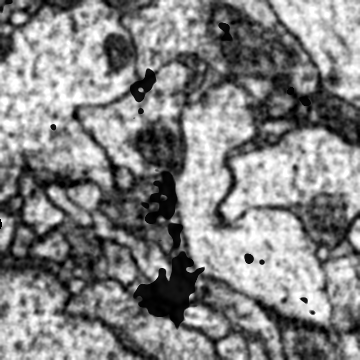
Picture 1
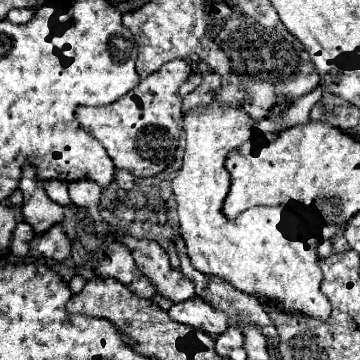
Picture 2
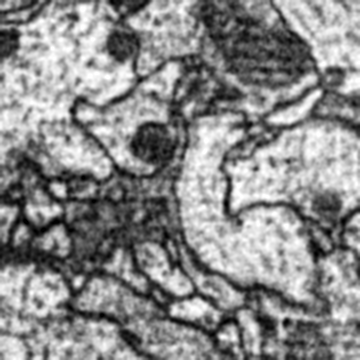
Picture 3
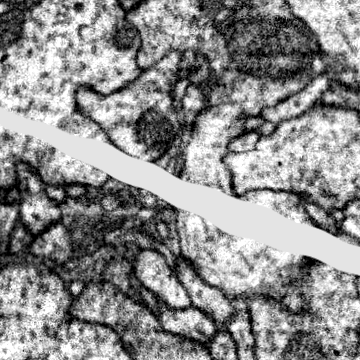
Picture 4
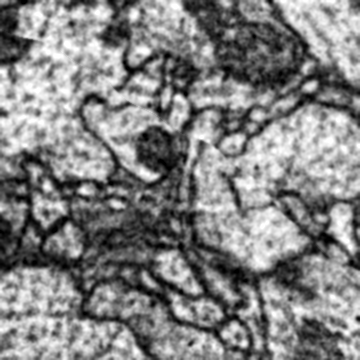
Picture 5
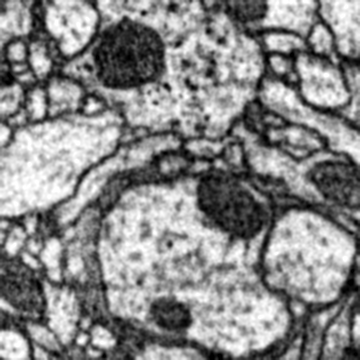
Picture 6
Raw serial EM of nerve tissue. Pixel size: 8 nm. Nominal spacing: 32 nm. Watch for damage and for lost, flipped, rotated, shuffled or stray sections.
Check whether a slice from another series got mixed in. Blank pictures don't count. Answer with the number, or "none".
6

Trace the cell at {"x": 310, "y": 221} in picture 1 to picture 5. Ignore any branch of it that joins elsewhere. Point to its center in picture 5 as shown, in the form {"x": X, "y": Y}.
{"x": 320, "y": 152}

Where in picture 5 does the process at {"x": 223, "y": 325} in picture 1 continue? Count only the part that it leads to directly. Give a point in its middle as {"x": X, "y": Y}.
{"x": 207, "y": 313}

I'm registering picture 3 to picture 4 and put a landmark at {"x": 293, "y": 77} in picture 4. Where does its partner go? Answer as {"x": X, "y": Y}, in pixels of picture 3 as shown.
{"x": 290, "y": 87}

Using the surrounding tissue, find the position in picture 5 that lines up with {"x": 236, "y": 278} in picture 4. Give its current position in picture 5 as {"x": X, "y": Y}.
{"x": 250, "y": 267}

